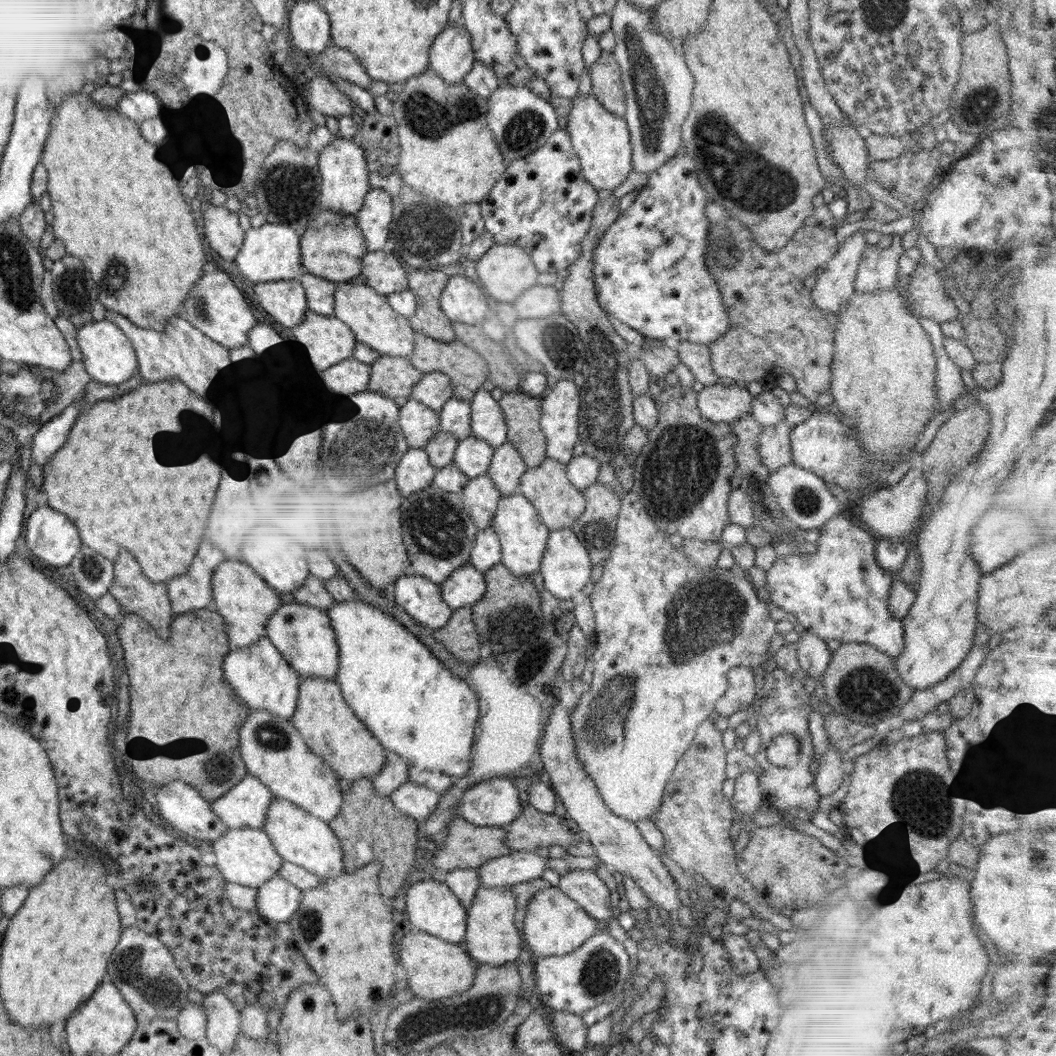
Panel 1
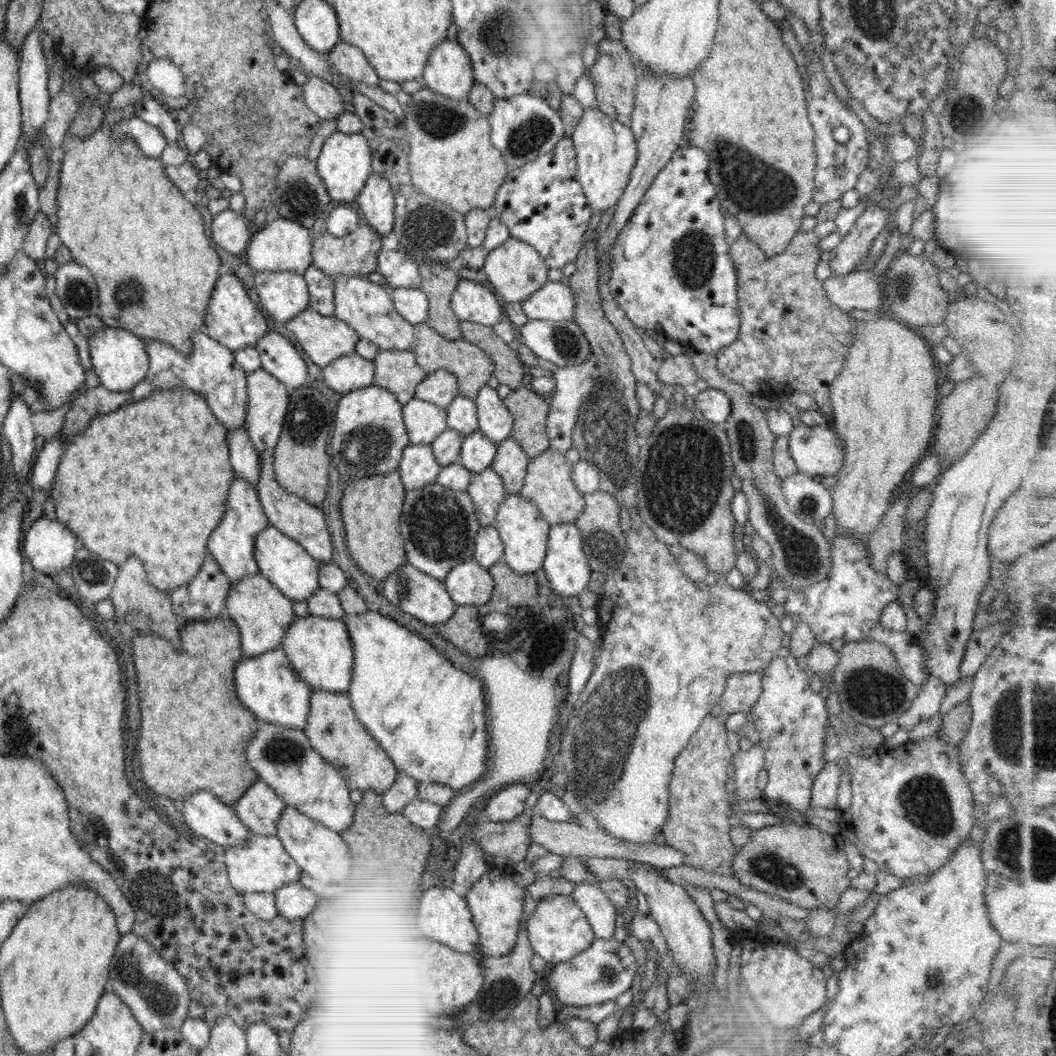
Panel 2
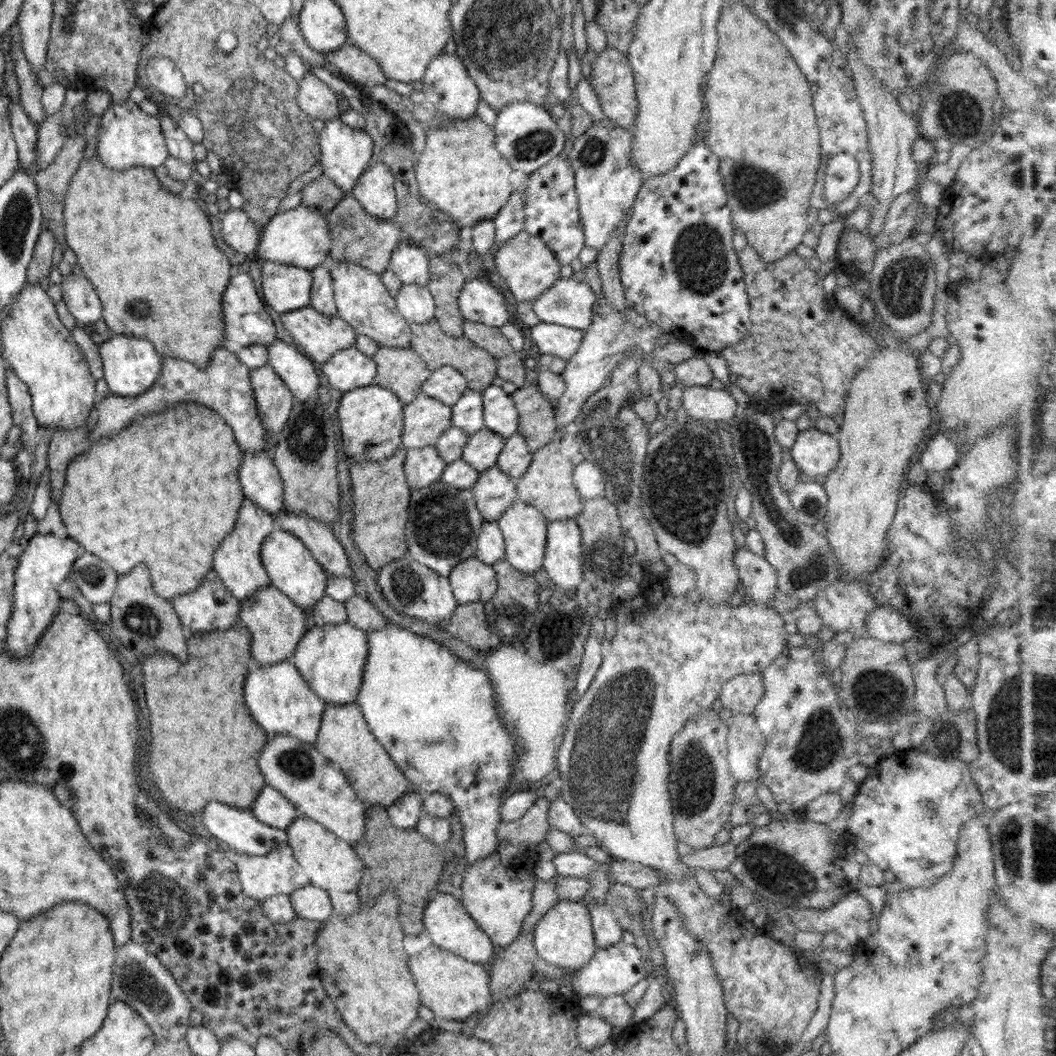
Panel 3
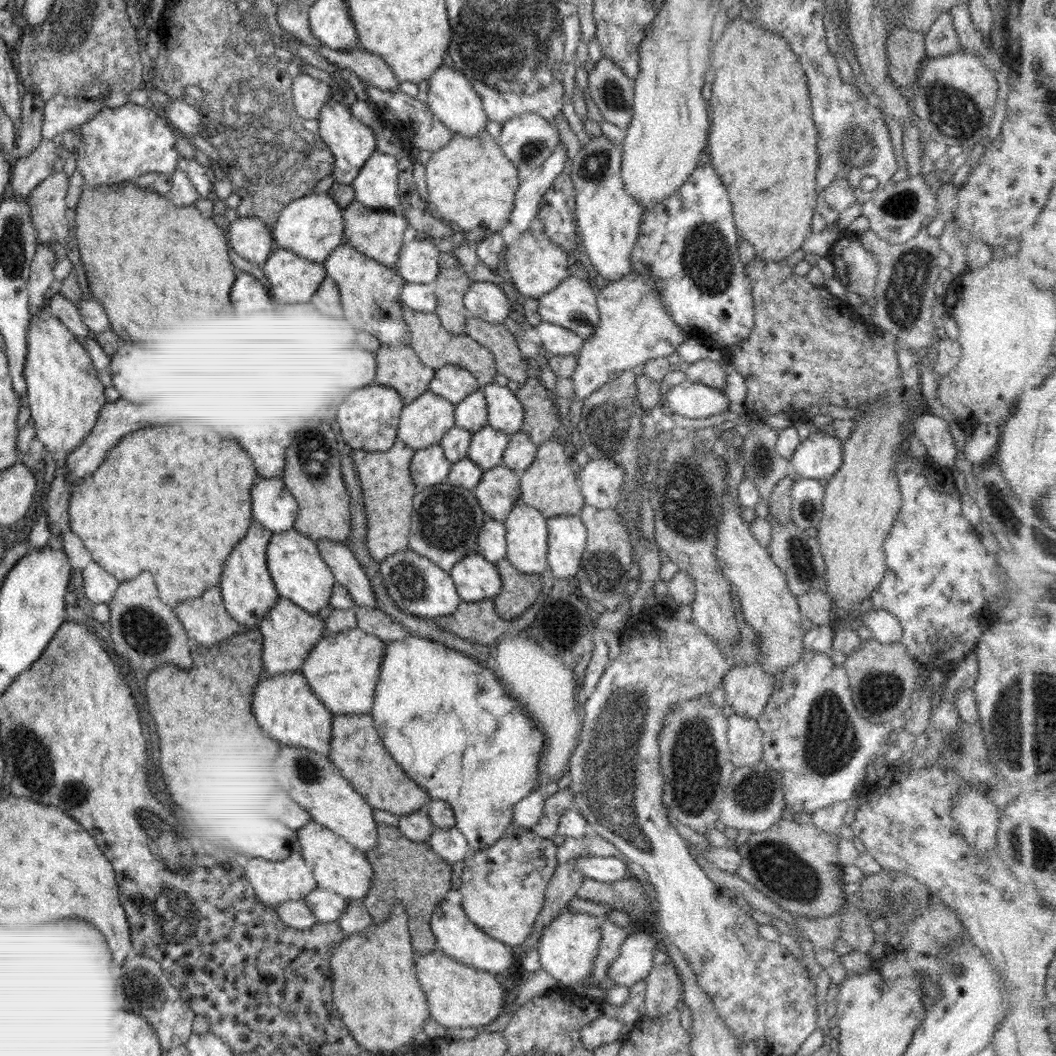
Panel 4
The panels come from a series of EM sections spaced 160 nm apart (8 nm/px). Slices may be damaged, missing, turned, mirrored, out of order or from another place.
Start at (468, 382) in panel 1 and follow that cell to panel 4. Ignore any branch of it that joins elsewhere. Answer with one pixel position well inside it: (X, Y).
(436, 347)

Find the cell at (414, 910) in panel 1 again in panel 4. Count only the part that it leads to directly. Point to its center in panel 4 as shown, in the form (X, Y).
(457, 936)

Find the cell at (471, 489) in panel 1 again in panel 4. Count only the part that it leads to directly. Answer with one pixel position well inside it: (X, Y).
(499, 491)

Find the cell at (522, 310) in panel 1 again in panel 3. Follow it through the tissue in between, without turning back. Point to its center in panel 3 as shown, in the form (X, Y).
(568, 304)

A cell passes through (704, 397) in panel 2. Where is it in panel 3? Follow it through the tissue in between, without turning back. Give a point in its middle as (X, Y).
(705, 403)

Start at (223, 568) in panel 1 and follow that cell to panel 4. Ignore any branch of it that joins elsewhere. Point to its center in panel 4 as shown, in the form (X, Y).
(289, 633)

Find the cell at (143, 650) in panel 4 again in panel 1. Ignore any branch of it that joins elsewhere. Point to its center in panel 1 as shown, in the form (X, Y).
(137, 595)

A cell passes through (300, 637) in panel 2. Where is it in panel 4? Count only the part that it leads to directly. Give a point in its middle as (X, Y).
(343, 669)

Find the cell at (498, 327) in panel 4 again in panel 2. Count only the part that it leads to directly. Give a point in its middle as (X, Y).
(508, 370)

